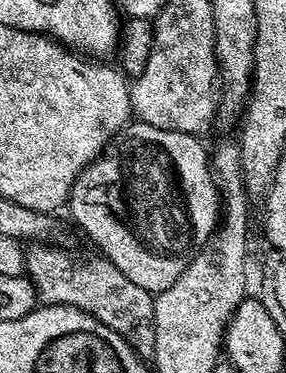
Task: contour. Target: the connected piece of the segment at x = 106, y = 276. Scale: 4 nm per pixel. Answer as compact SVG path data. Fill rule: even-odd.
M35 243L26 250L27 278L33 283L35 296L45 305L72 305L105 323L109 331L117 331L138 357L155 356L155 298L145 287L137 287L133 279L125 279L121 271L102 255L74 257L51 243Z

